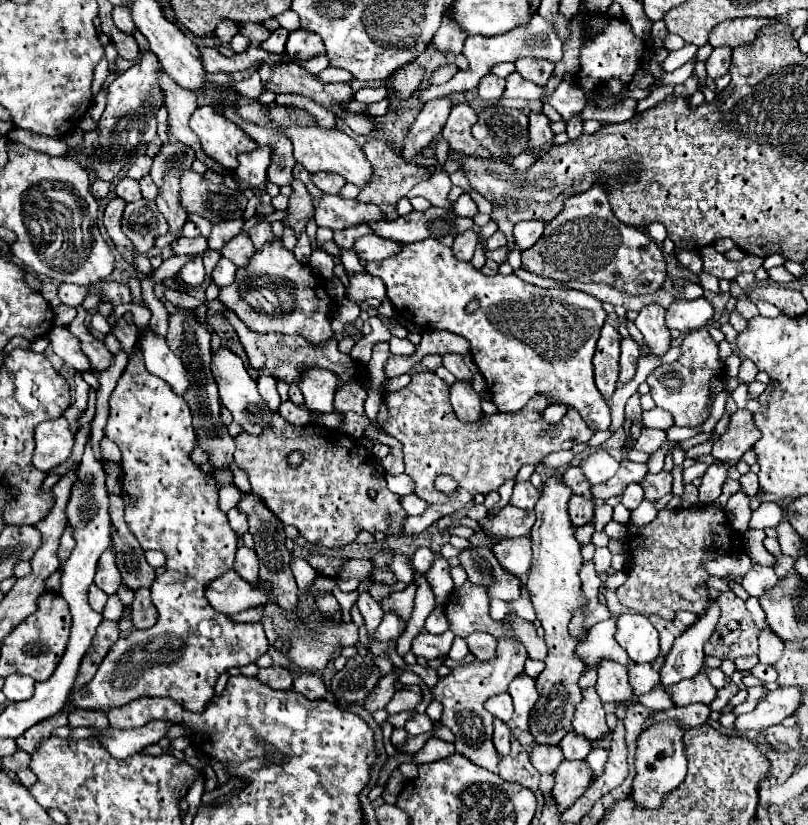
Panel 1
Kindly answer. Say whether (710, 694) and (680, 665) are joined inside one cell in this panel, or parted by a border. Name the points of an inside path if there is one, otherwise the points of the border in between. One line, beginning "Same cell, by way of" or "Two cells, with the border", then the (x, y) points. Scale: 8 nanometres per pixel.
Two cells, with the border (664, 687), (671, 687), (674, 684), (681, 682), (682, 680), (693, 678), (694, 676), (697, 676), (701, 671), (704, 670)

